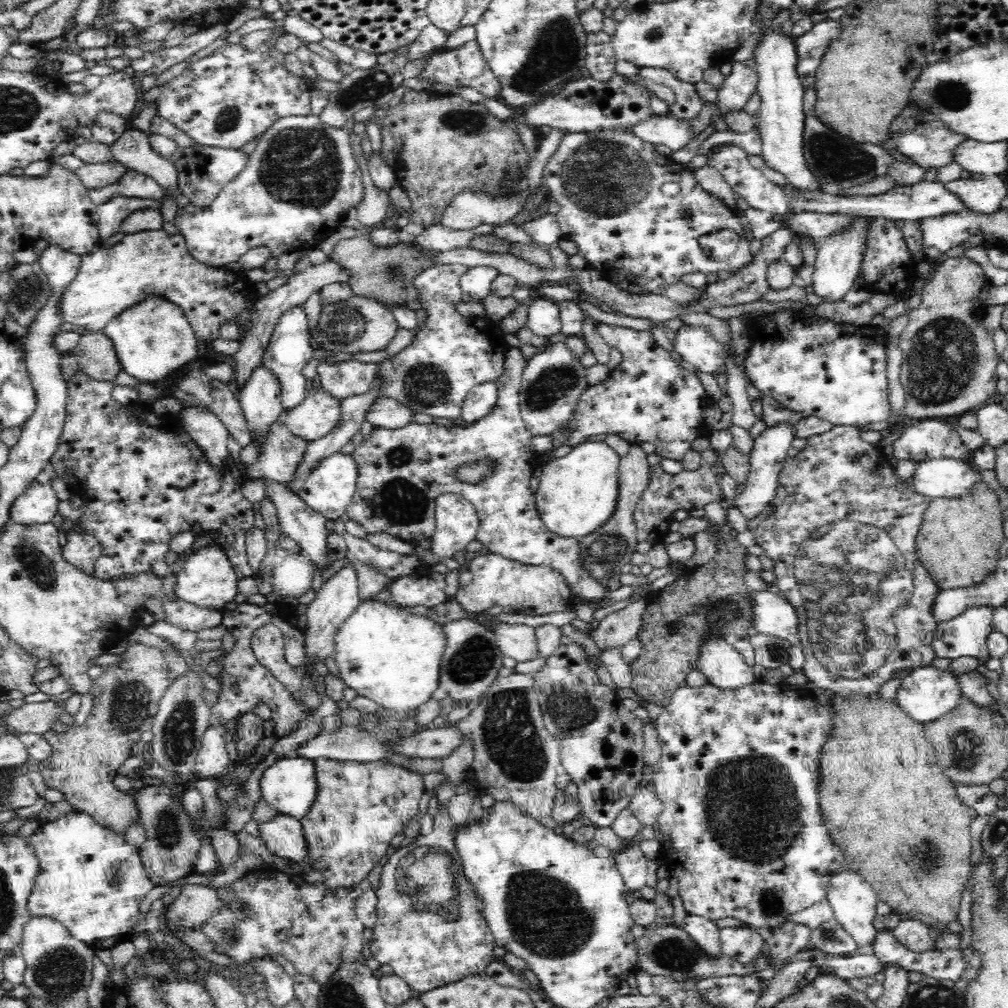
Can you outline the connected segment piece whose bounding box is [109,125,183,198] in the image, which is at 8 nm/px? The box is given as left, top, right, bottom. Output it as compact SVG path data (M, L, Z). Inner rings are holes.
M132 125L130 130L126 130L109 146L112 159L156 180L166 196L180 198L183 192L178 185L178 169L169 158L160 156L152 149L149 144L150 135Z

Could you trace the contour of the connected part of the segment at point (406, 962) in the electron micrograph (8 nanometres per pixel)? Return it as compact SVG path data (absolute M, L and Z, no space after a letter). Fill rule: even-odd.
M442 783L436 786L438 813L435 814L433 832L420 837L406 838L396 851L388 856L381 871L377 894L377 921L372 930L371 954L381 965L392 966L394 975L403 978L415 995L445 984L458 982L464 976L484 973L486 966L497 957L492 950L495 938L485 919L485 904L465 876L461 858L455 847L456 825L451 821L448 801L455 789Z

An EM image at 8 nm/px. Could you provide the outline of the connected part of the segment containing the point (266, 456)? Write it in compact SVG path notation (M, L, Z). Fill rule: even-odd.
M276 421L269 428L262 456L245 468L248 478L269 477L282 484L292 482L307 448L304 439L295 438L282 422Z

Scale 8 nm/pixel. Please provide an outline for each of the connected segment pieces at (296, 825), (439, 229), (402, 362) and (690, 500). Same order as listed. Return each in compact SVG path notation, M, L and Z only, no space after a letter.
M278 813L275 818L258 826L262 841L271 853L294 862L302 861L307 855L300 819Z
M439 223L423 229L422 234L416 238L414 245L425 251L434 252L448 252L458 250L458 248L468 248L473 236L491 234L497 226L482 224L482 228L454 230Z
M452 263L434 265L423 269L411 281L417 292L417 304L422 302L424 310L430 314L428 322L416 330L416 338L410 346L406 346L402 352L398 352L390 360L380 362L380 376L386 376L384 394L391 399L396 399L410 410L423 412L436 418L459 418L460 408L468 394L468 391L478 384L495 382L501 378L505 370L506 355L512 340L500 328L488 328L490 322L485 318L464 318L456 312L454 302L460 302L460 278L469 268L463 264Z
M710 448L701 452L701 463L697 468L685 468L678 474L664 472L659 464L650 468L649 483L634 508L638 542L651 544L652 547L662 543L669 533L670 522L674 520L676 510L698 510L710 502L723 503L720 475L712 472L714 464L720 464L720 457L716 455L716 450Z

